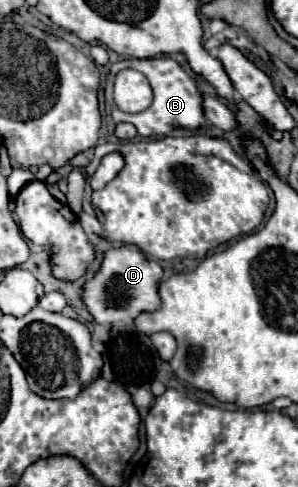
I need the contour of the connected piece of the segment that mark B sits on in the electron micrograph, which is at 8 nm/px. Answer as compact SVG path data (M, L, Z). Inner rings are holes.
M129 58L129 60L121 60L115 62L109 70L107 76L107 84L105 84L105 100L111 104L111 116L113 122L129 122L137 128L137 132L145 138L153 138L153 136L165 136L175 128L185 128L185 130L197 130L201 126L205 126L205 112L203 112L203 94L197 88L197 82L181 68L179 62L175 62L173 58L145 58L145 60L137 60L137 58ZM121 68L135 68L141 70L141 74L147 76L151 88L153 88L153 104L151 108L139 112L139 114L127 114L121 112L115 102L113 102L113 80L115 74Z

